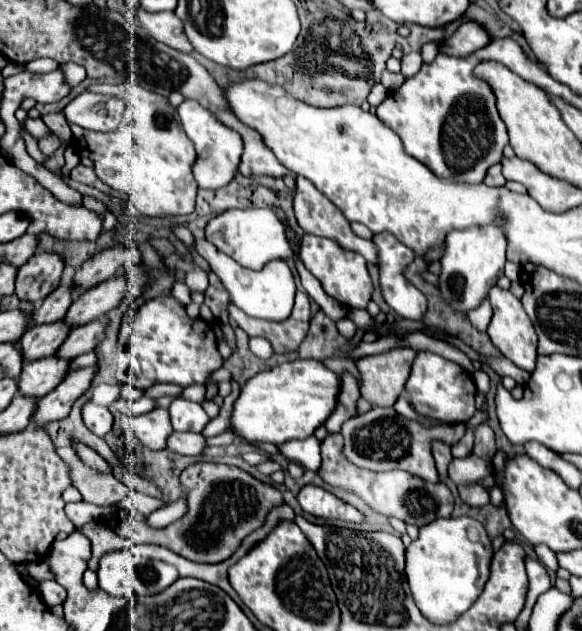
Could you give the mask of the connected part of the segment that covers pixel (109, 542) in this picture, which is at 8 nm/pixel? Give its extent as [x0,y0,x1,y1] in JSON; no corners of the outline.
[78,523,132,571]

